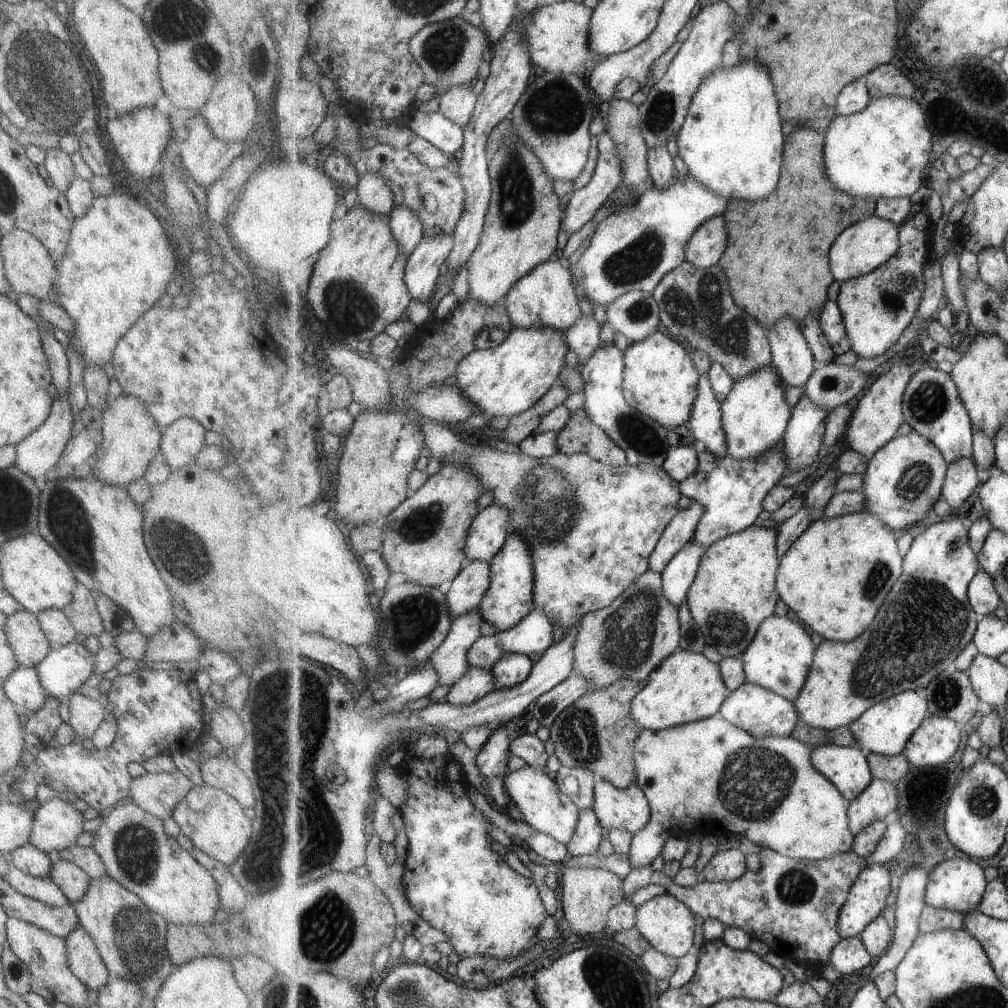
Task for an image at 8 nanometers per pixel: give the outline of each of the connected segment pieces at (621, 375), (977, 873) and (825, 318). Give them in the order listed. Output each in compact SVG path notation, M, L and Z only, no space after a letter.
M611 342L601 346L580 371L585 384L584 408L594 424L601 426L607 435L623 448L628 464L633 466L662 466L671 448L667 440L668 428L643 415L631 406L624 396L625 362L623 350Z
M969 857L944 860L930 872L925 903L934 908L945 908L971 914L971 912L979 910L979 904L982 904L983 896L986 895L989 884L986 870L979 866L979 862L975 862Z
M829 300L826 303L826 307L817 320L820 322L821 329L827 336L835 355L841 356L841 354L851 351L851 338L847 334L842 310L836 300Z

